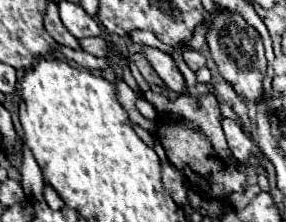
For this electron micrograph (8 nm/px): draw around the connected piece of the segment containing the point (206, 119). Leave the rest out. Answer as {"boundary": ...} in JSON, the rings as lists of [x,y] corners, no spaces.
{"boundary":[[[128,60],[128,66],[143,91],[143,95],[155,108],[159,108],[163,112],[169,110],[173,114],[185,116],[187,120],[195,122],[211,138],[211,142],[217,146],[217,150],[221,150],[221,154],[225,154],[225,158],[231,158],[227,142],[225,142],[225,134],[221,130],[219,100],[213,92],[199,94],[199,96],[191,96],[189,92],[181,92],[181,94],[175,94],[175,98],[167,98],[163,94],[153,94],[134,62]]]}

